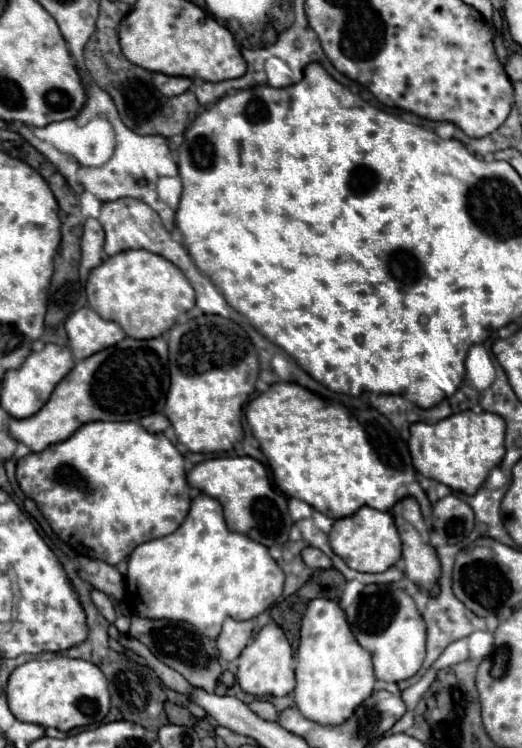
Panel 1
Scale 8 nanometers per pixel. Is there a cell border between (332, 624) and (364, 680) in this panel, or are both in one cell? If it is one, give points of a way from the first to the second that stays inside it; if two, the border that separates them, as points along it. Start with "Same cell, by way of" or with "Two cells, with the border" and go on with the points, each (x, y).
Same cell, by way of (332, 639)

